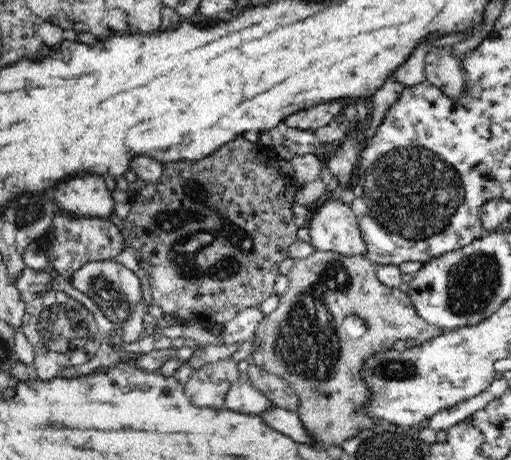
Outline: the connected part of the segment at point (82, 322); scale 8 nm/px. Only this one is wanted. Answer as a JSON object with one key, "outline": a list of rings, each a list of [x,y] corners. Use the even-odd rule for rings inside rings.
{"outline":[[[47,290],[36,294],[35,298],[26,303],[25,312],[22,318],[21,329],[24,336],[27,337],[27,341],[31,343],[31,347],[34,349],[34,367],[38,374],[38,378],[44,381],[57,377],[57,374],[69,366],[79,366],[79,364],[85,364],[89,362],[93,356],[95,356],[97,346],[100,346],[100,342],[97,342],[99,338],[99,328],[95,326],[93,320],[93,313],[88,309],[85,312],[79,312],[79,301],[75,300],[75,296],[67,293],[66,291]],[[71,350],[83,350],[83,354],[93,354],[93,356],[47,356],[49,352],[71,352]]]}

